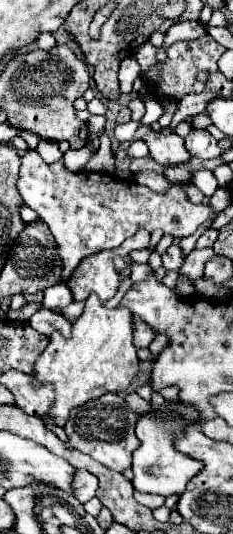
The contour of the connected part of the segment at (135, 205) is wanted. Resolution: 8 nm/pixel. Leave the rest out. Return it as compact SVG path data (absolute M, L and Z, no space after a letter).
M36 150L22 156L16 188L38 216L48 224L62 262L62 276L70 278L74 268L90 254L118 248L126 238L134 236L140 228L154 232L162 230L172 238L194 234L208 218L216 214L210 204L194 204L186 196L186 184L172 182L166 192L154 192L134 180L120 180L104 172L68 172L62 159L46 164Z

